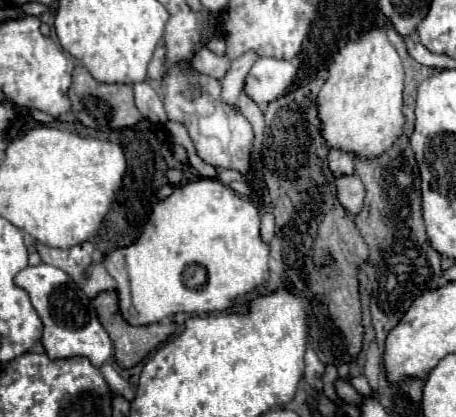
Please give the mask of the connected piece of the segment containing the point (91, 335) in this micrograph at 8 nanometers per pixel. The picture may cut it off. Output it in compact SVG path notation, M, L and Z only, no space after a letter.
M54 265L26 267L16 275L16 285L26 289L34 309L38 311L44 331L42 345L50 359L68 359L68 357L88 357L96 367L102 367L112 355L112 341L102 327L92 301L84 295L80 285L62 269Z

